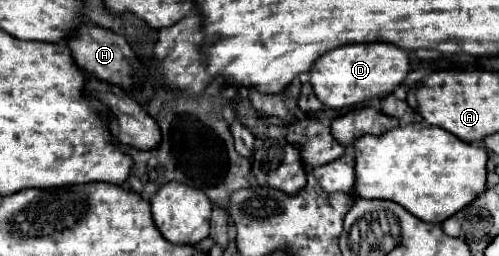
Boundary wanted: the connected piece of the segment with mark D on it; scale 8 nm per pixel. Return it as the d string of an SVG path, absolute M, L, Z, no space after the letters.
M375 42L369 46L349 44L325 52L309 70L309 78L323 106L341 110L341 108L363 106L365 102L371 102L375 96L389 94L403 82L403 78L409 72L411 72L411 62L405 50Z

